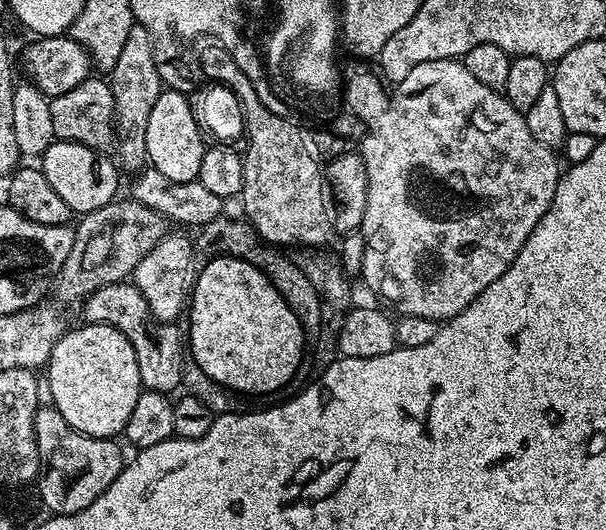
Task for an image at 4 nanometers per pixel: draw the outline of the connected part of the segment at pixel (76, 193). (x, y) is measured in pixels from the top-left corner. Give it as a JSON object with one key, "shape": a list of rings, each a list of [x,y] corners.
{"shape":[[[56,140],[45,150],[38,166],[46,174],[51,188],[64,199],[66,206],[70,206],[72,213],[83,214],[98,210],[117,199],[119,192],[116,191],[120,188],[121,173],[113,157],[109,156],[104,152],[96,152],[92,148],[82,146],[78,142]]]}

